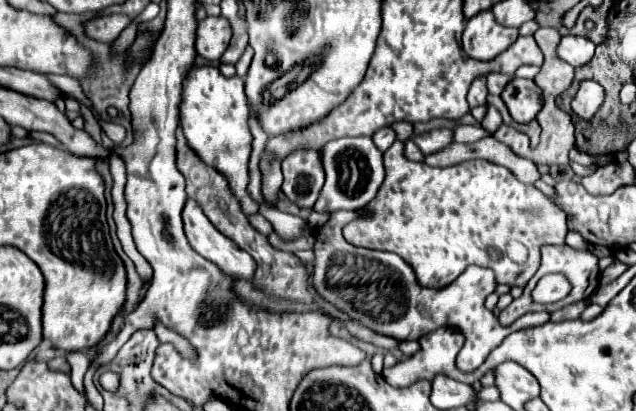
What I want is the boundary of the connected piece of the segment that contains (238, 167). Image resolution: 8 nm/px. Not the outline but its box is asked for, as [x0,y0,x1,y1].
[180,66,258,214]

